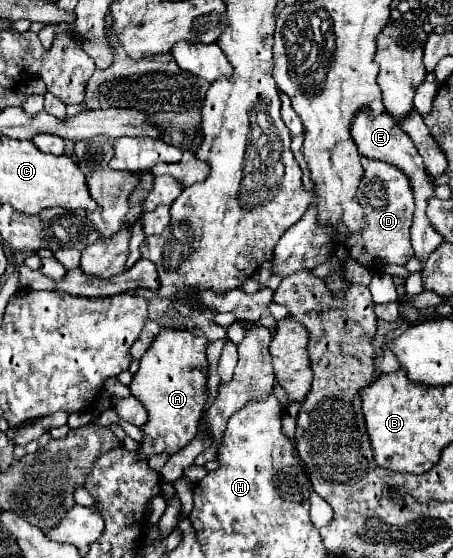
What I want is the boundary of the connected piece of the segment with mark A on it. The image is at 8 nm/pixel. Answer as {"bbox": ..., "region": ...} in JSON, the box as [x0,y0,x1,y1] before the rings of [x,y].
{"bbox":[131,328,209,458],"region":[[[161,328],[161,332],[155,336],[151,342],[149,350],[143,354],[139,362],[139,370],[133,374],[131,382],[131,394],[147,408],[149,420],[143,426],[143,440],[141,440],[141,458],[149,458],[159,452],[175,454],[181,448],[185,448],[191,440],[197,438],[197,428],[199,420],[205,408],[205,402],[209,400],[209,390],[207,390],[207,380],[209,380],[209,360],[207,360],[207,338],[205,336],[195,336],[189,330],[177,330],[177,328]]]}

